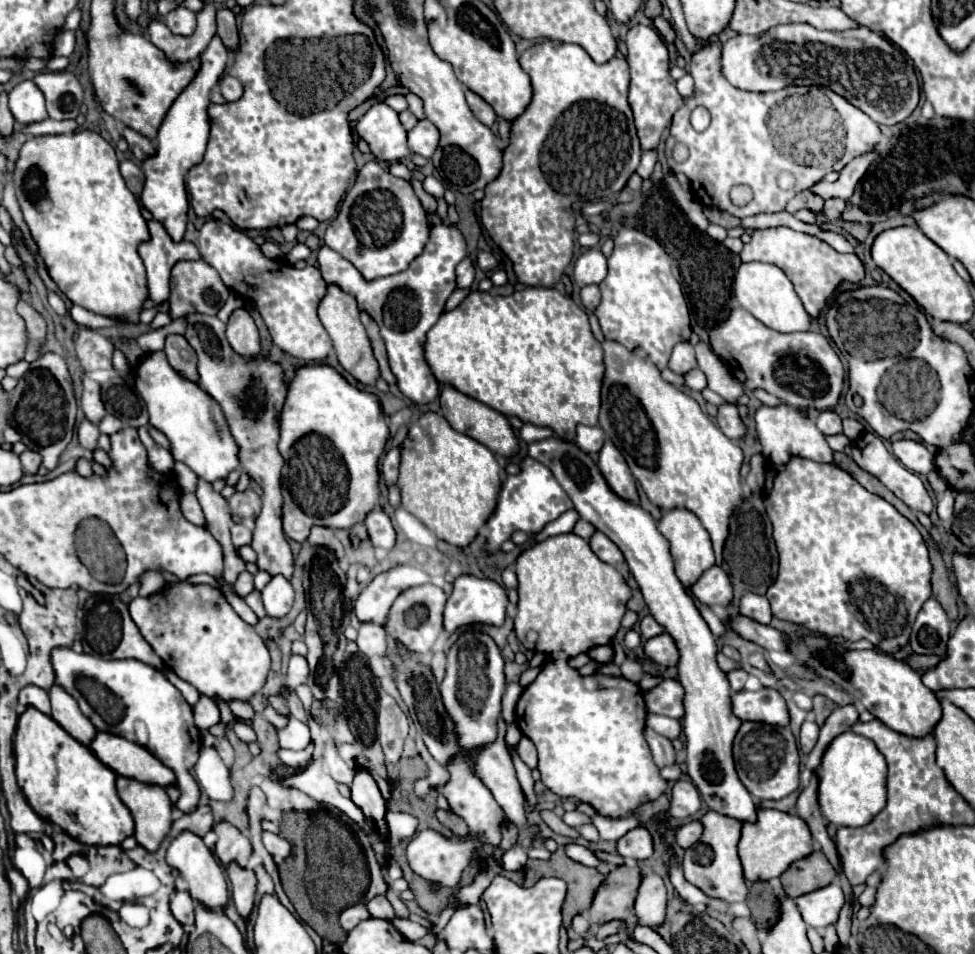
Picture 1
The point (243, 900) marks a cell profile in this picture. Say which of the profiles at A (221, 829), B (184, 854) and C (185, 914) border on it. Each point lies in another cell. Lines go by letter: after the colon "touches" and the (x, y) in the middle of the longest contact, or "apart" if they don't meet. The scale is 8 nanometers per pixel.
A: touches (237, 863)
B: touches (227, 882)
C: apart

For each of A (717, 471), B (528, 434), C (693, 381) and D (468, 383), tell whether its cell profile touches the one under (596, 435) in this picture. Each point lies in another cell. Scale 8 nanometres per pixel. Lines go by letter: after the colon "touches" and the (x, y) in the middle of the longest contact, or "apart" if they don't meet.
A: touches (603, 431)
B: apart
C: apart
D: touches (585, 425)

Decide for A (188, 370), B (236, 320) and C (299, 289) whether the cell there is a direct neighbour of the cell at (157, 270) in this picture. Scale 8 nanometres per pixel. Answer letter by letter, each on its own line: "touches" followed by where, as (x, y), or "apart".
A: apart
B: apart
C: touches (198, 250)

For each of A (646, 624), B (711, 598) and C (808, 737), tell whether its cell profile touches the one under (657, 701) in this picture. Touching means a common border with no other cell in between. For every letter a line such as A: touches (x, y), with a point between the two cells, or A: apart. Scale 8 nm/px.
A: apart
B: apart
C: apart

